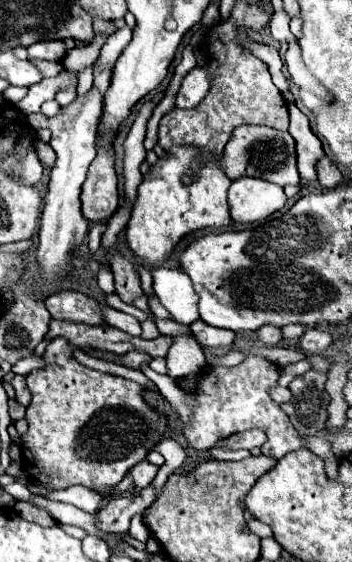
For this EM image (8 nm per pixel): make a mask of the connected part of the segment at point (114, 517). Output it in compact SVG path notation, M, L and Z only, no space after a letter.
M146 487L138 497L122 495L112 497L106 505L94 513L94 525L104 533L126 533L130 527L130 519L136 513L144 513L146 507L154 501L154 489Z

